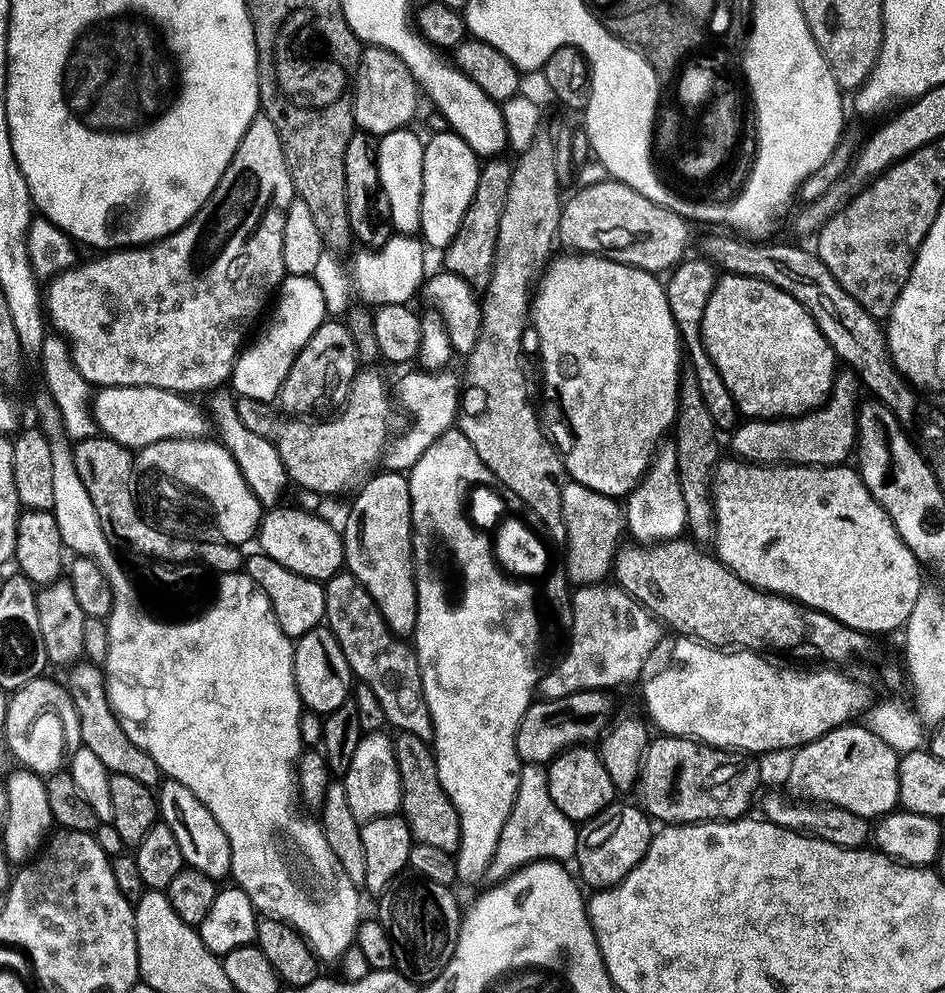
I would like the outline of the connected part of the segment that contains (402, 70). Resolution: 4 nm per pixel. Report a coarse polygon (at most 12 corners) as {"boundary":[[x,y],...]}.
{"boundary":[[363,49],[352,93],[357,129],[411,125],[422,93],[402,58]]}

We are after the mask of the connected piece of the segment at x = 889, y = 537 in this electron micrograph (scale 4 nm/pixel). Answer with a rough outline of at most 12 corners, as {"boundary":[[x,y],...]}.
{"boundary":[[724,458],[715,555],[859,632],[920,569],[855,467]]}

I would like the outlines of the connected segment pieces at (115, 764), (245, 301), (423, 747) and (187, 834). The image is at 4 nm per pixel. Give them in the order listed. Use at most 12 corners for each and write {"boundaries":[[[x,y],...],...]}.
{"boundaries":[[[67,669],[80,743],[111,774],[161,783],[159,766],[110,706],[103,671]],[[270,118],[179,232],[57,272],[92,386],[211,393],[286,275]],[[395,733],[399,811],[413,841],[455,853],[460,815],[431,747]],[[165,779],[158,816],[187,867],[231,873],[230,842],[194,790]]]}

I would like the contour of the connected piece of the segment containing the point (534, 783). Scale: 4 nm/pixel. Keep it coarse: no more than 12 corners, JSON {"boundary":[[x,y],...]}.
{"boundary":[[523,765],[483,883],[539,860],[571,861],[574,821],[547,767]]}

